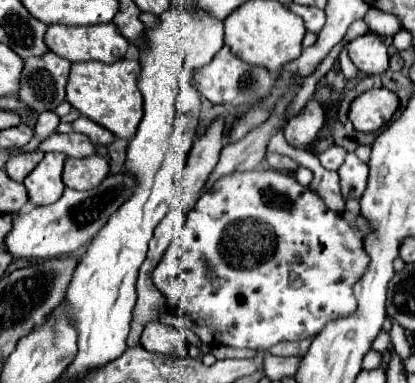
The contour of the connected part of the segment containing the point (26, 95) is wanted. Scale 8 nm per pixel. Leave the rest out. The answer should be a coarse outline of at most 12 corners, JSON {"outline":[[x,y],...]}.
{"outline":[[24,60],[18,100],[34,112],[64,102],[70,62]]}

